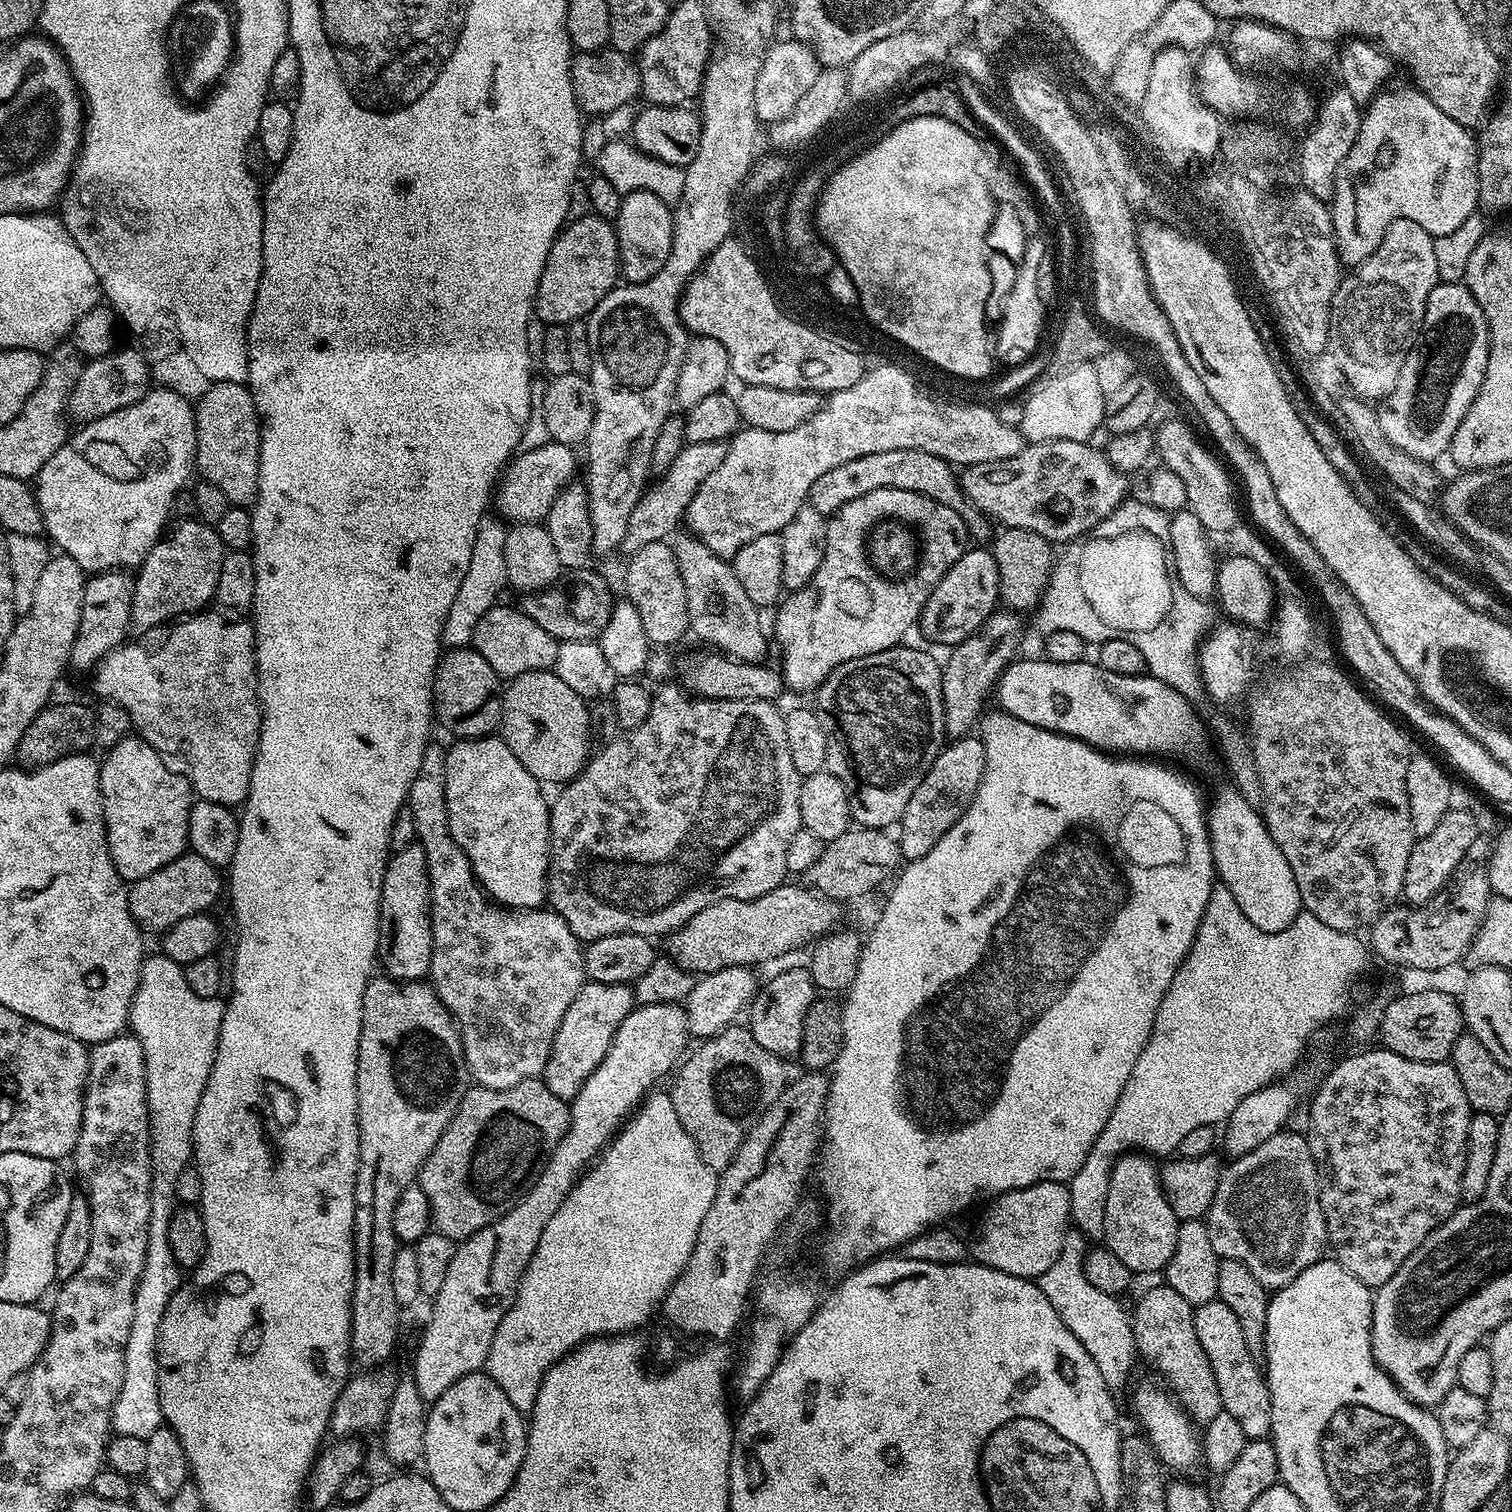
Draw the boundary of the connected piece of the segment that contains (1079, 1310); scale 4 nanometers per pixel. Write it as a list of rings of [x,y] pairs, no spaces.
[[[1069,1230],[1065,1234],[1061,1256],[1050,1270],[1039,1276],[1038,1283],[1042,1294],[1050,1298],[1050,1306],[1054,1306],[1062,1322],[1066,1322],[1070,1334],[1074,1334],[1074,1338],[1086,1346],[1086,1354],[1094,1358],[1108,1387],[1119,1390],[1131,1378],[1132,1362],[1138,1358],[1133,1321],[1128,1312],[1124,1313],[1117,1297],[1098,1290],[1098,1286],[1090,1286],[1084,1269],[1084,1256],[1089,1247],[1089,1241],[1084,1241],[1082,1233]]]

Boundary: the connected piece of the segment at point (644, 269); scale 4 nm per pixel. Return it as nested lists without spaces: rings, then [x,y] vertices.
[[[634,192],[625,195],[614,217],[616,241],[620,251],[619,275],[629,284],[648,280],[666,262],[672,249],[673,209],[654,193]]]

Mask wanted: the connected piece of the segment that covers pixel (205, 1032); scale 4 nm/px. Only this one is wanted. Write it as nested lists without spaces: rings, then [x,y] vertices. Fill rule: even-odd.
[[[157,954],[157,956],[149,955],[144,961],[142,970],[140,971],[140,981],[138,982],[138,990],[132,999],[132,1009],[128,1011],[128,1024],[130,1025],[131,1035],[136,1037],[138,1043],[144,1051],[144,1065],[146,1066],[146,1090],[148,1091],[148,1111],[152,1121],[152,1193],[150,1194],[150,1222],[148,1223],[148,1245],[146,1246],[146,1262],[144,1269],[140,1275],[140,1281],[136,1287],[136,1297],[134,1298],[134,1322],[130,1326],[130,1338],[126,1342],[126,1372],[123,1374],[122,1390],[120,1396],[115,1402],[112,1409],[112,1426],[113,1431],[119,1436],[136,1437],[147,1440],[150,1434],[154,1434],[155,1430],[163,1425],[163,1416],[161,1414],[161,1400],[158,1398],[157,1384],[157,1354],[156,1354],[156,1339],[158,1338],[158,1330],[162,1322],[162,1314],[166,1314],[166,1306],[170,1302],[170,1298],[180,1288],[182,1283],[182,1269],[176,1264],[174,1258],[174,1250],[170,1250],[170,1218],[172,1213],[178,1207],[176,1198],[176,1179],[178,1174],[182,1174],[184,1168],[189,1167],[193,1163],[192,1155],[192,1135],[194,1134],[194,1114],[198,1110],[198,1102],[202,1102],[202,1090],[206,1090],[206,1078],[210,1078],[210,1070],[214,1066],[214,1058],[218,1050],[218,1034],[222,1026],[222,1018],[224,1017],[225,1001],[220,998],[198,998],[198,994],[194,994],[194,990],[190,990],[189,984],[186,982],[186,974],[182,965],[174,962],[169,956]]]

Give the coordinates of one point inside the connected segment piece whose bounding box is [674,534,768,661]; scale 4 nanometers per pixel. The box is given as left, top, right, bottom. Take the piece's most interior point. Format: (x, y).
(718, 611)

